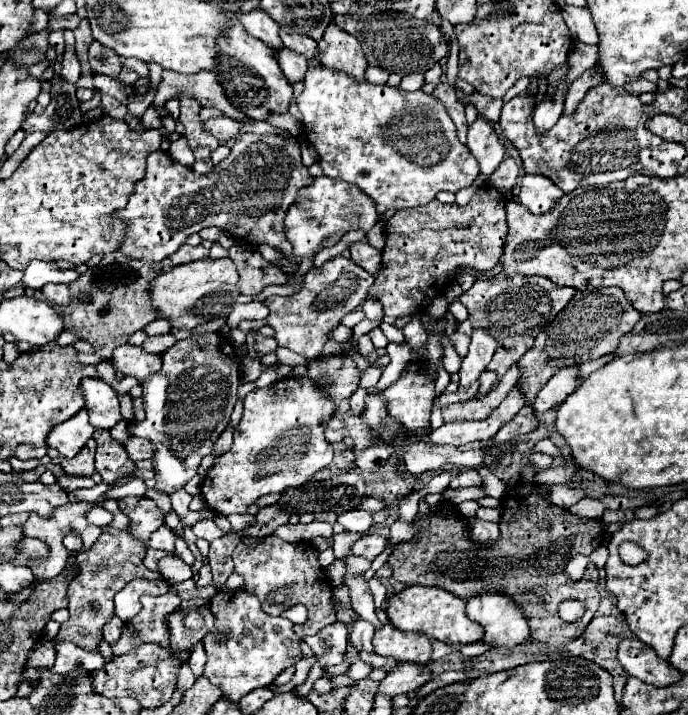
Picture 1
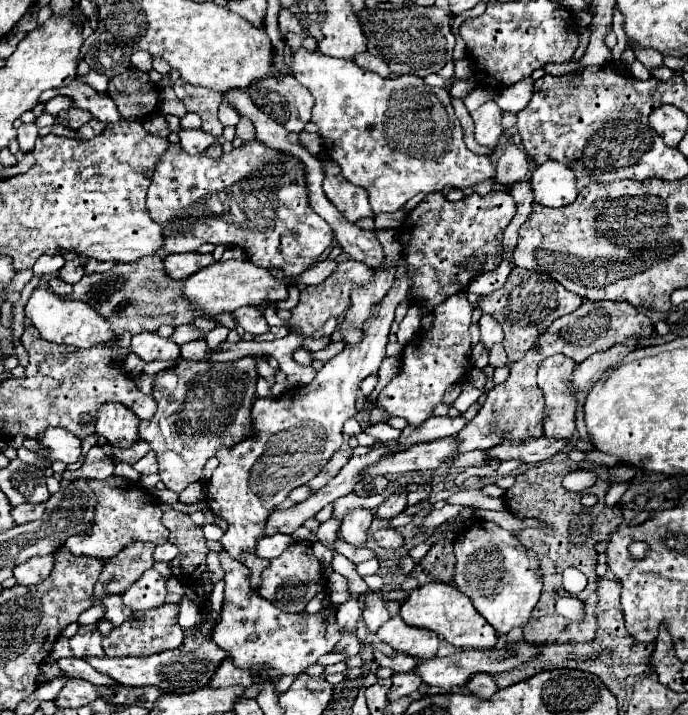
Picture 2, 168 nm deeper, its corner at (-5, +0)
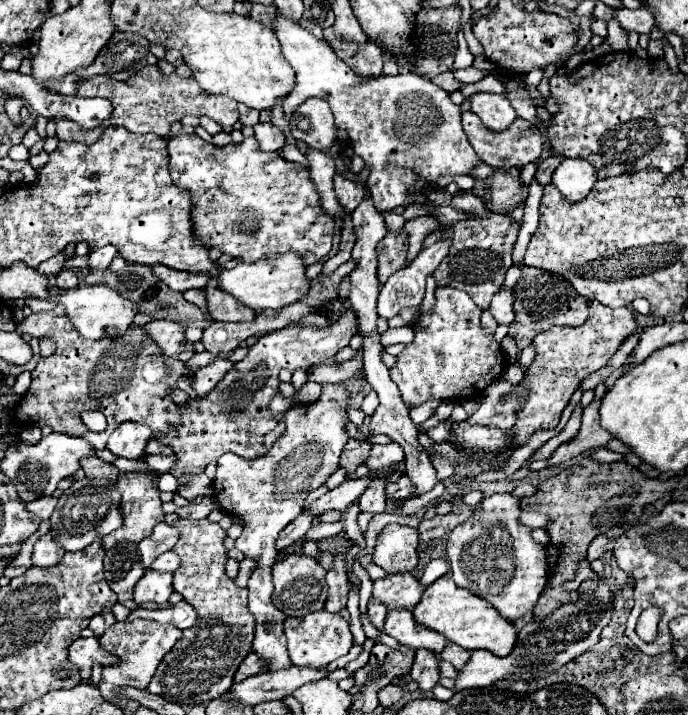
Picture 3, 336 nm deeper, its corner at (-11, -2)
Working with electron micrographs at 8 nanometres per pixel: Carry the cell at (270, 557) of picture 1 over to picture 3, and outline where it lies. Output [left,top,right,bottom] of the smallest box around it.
[272,554,328,616]

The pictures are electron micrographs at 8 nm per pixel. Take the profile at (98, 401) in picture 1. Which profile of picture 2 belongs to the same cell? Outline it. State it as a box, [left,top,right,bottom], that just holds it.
[96,402,140,448]

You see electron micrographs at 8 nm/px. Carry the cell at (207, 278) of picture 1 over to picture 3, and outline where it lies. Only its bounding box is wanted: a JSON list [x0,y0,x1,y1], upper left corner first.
[218,252,310,310]

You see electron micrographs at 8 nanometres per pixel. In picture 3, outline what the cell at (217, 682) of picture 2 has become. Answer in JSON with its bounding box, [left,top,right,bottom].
[234,652,268,682]

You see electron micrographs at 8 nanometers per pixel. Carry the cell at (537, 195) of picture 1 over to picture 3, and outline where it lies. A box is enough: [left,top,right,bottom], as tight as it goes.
[552,158,596,202]

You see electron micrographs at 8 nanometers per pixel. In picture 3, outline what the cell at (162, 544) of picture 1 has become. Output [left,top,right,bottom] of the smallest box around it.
[150,550,180,574]

